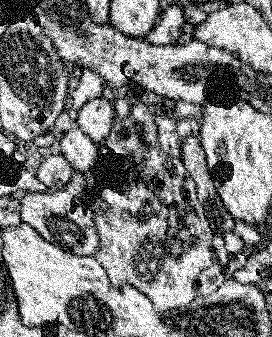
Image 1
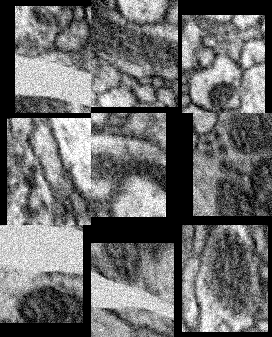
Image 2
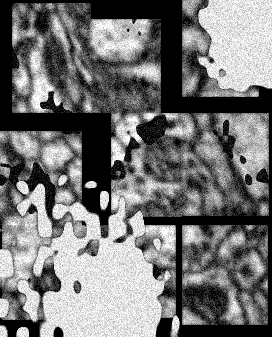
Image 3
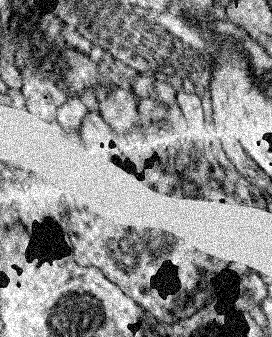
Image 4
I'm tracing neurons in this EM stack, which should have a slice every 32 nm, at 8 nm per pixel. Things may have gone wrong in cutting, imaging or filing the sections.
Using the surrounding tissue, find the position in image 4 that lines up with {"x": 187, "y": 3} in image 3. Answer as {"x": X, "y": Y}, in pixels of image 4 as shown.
{"x": 194, "y": 3}

